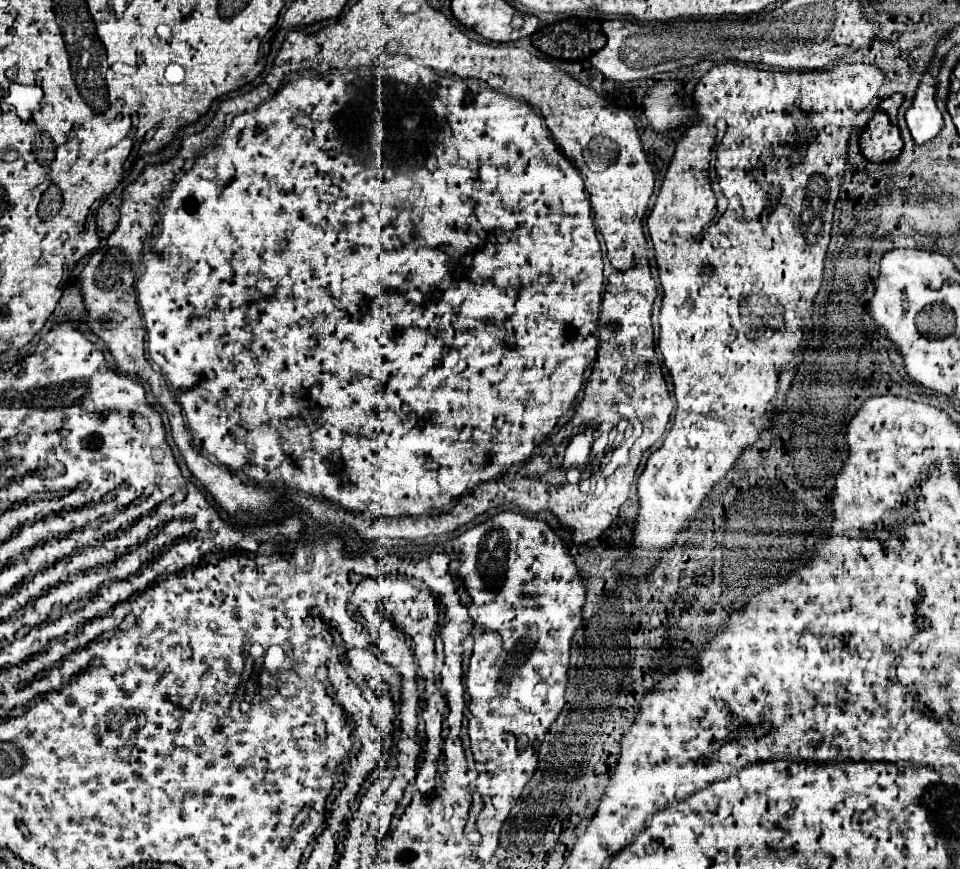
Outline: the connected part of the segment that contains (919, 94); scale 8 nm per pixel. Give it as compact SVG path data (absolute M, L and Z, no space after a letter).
M923 71L921 83L915 91L911 107L905 113L905 119L915 143L925 143L939 135L943 119L941 111L935 105L935 79L929 71Z

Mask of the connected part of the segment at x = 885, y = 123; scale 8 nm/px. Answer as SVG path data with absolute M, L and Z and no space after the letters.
M901 93L885 97L879 103L875 115L867 121L867 127L861 131L859 149L869 161L881 163L895 159L901 153L903 141L897 127L897 109L901 103Z

